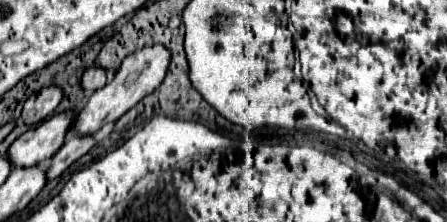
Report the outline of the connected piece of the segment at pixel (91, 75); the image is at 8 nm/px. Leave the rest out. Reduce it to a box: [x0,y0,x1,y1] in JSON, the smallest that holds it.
[82,66,106,99]

